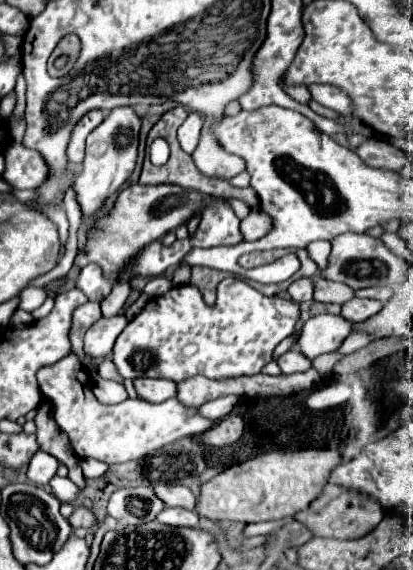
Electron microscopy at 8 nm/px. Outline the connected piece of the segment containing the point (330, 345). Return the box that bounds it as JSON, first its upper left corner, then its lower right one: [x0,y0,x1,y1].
[297,315,353,359]

